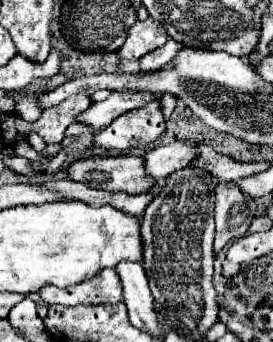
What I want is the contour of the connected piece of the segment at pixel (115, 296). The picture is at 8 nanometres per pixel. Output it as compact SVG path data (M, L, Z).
M101 269L91 281L73 285L71 289L59 289L55 285L45 285L39 291L45 303L57 303L65 307L75 305L97 305L97 303L119 303L123 297L121 281L115 269Z

